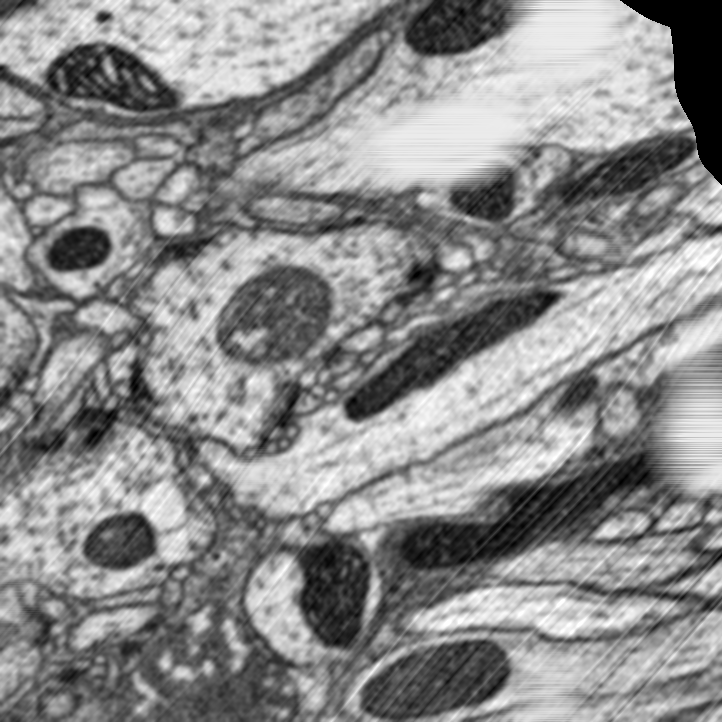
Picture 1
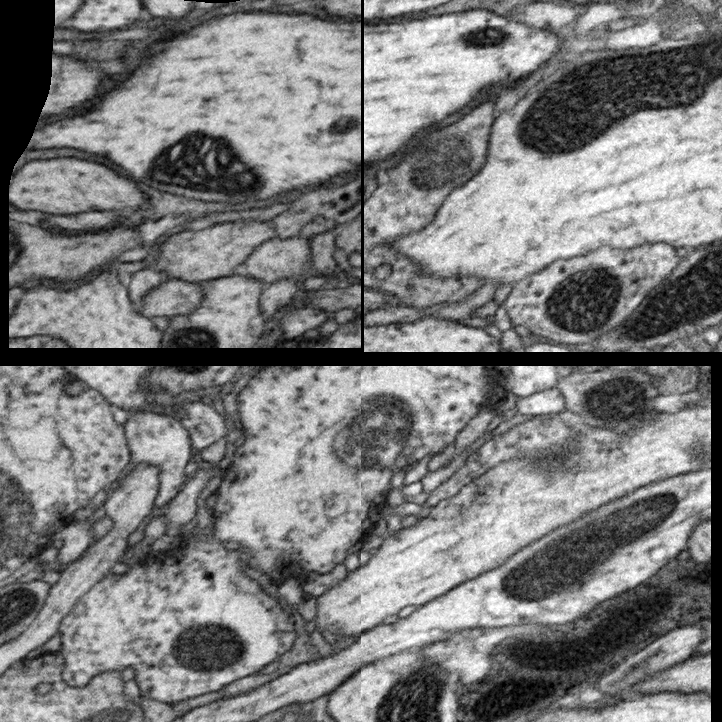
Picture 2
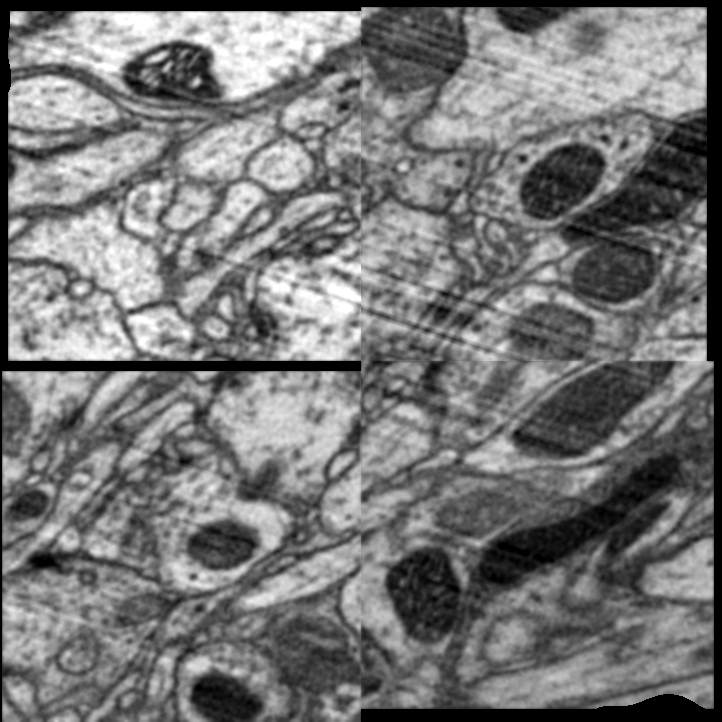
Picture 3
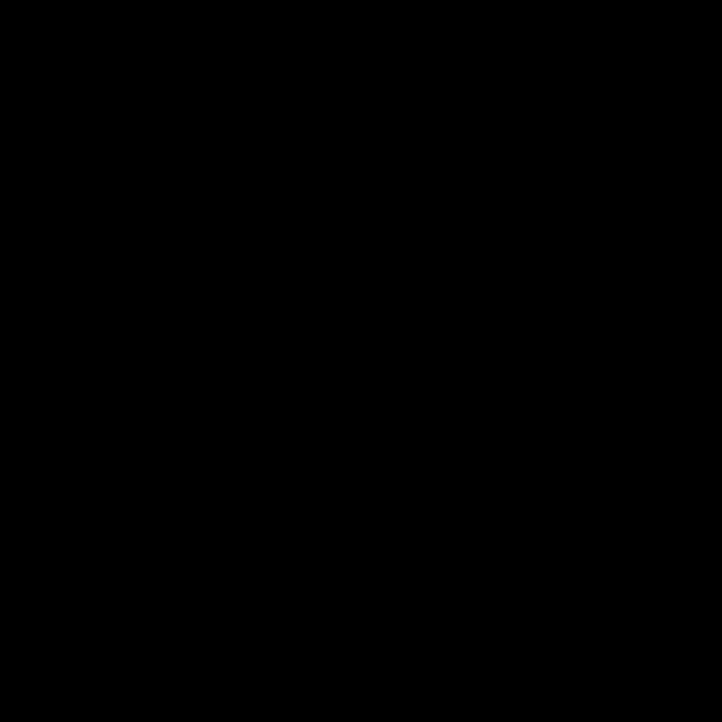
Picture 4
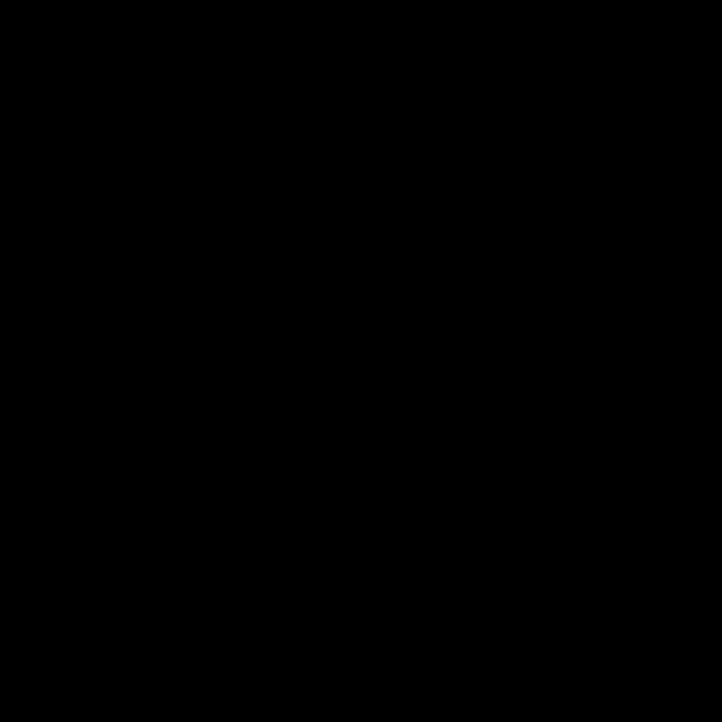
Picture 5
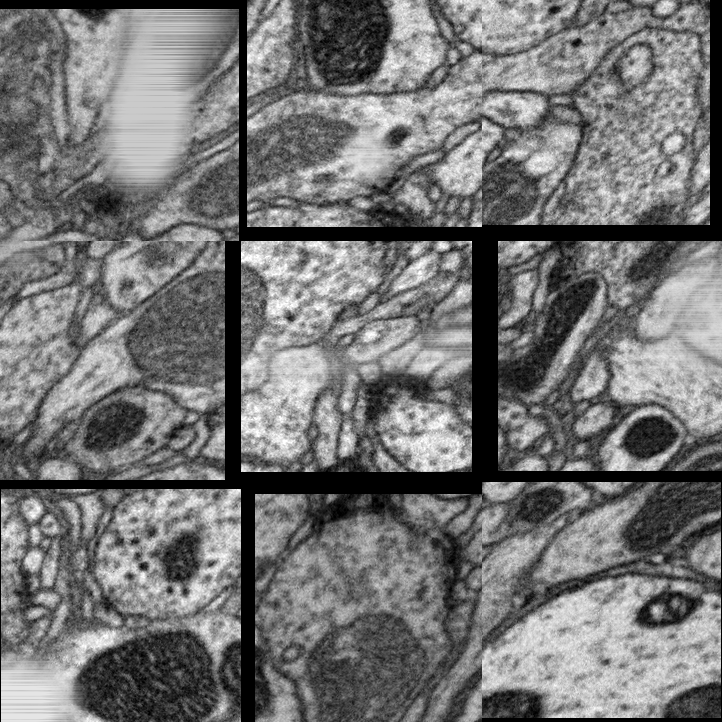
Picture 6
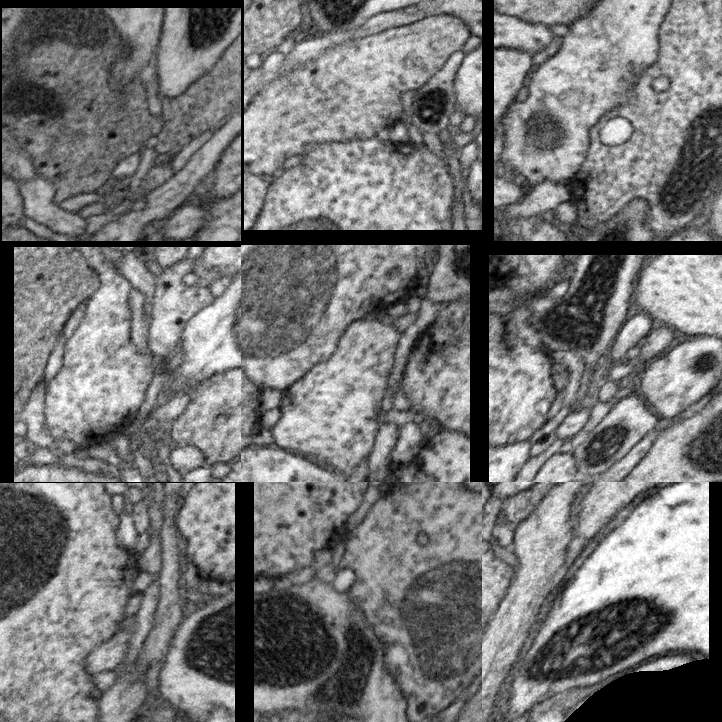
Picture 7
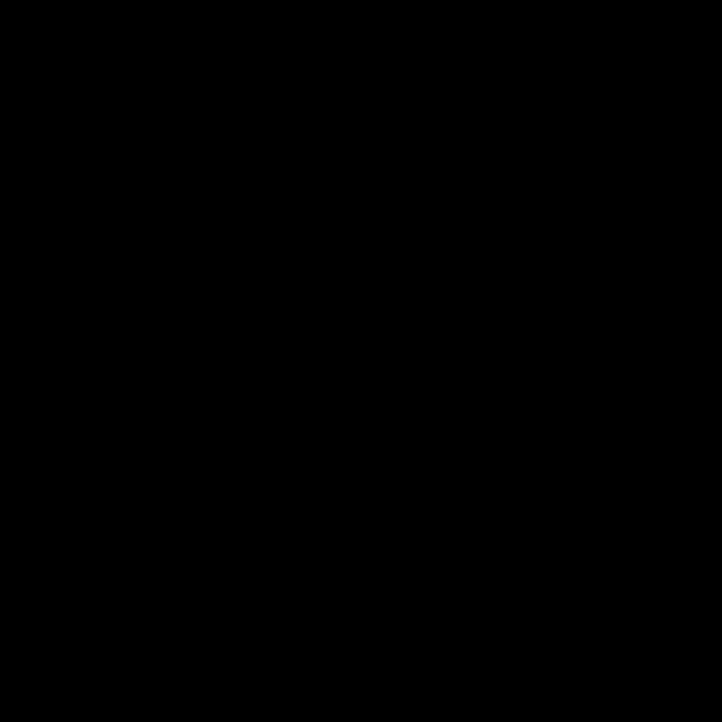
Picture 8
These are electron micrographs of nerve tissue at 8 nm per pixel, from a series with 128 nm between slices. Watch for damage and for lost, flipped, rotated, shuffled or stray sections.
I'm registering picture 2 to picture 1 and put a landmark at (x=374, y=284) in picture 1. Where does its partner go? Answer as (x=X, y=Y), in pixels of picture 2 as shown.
(x=464, y=406)

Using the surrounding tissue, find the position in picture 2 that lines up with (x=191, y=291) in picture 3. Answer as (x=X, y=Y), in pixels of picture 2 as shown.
(x=184, y=398)

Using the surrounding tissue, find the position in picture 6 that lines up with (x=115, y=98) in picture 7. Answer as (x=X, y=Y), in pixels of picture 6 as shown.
(x=75, y=111)

